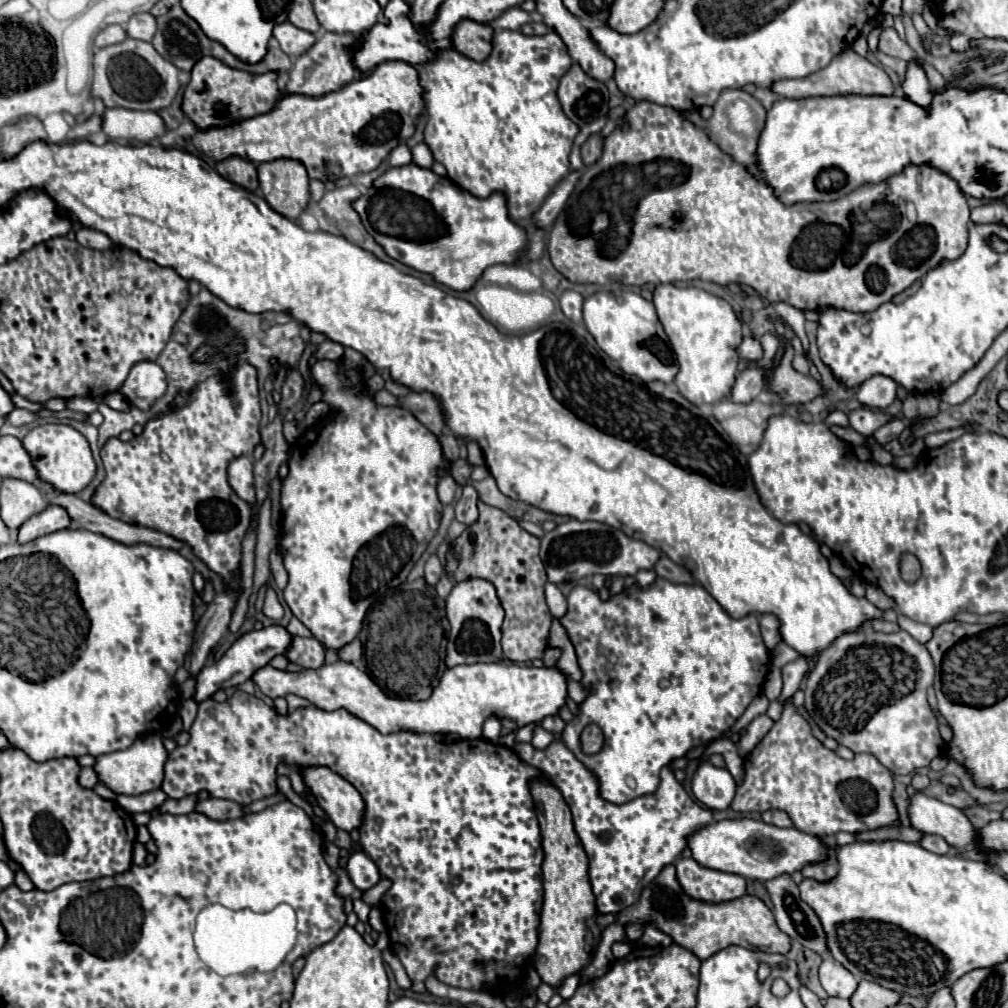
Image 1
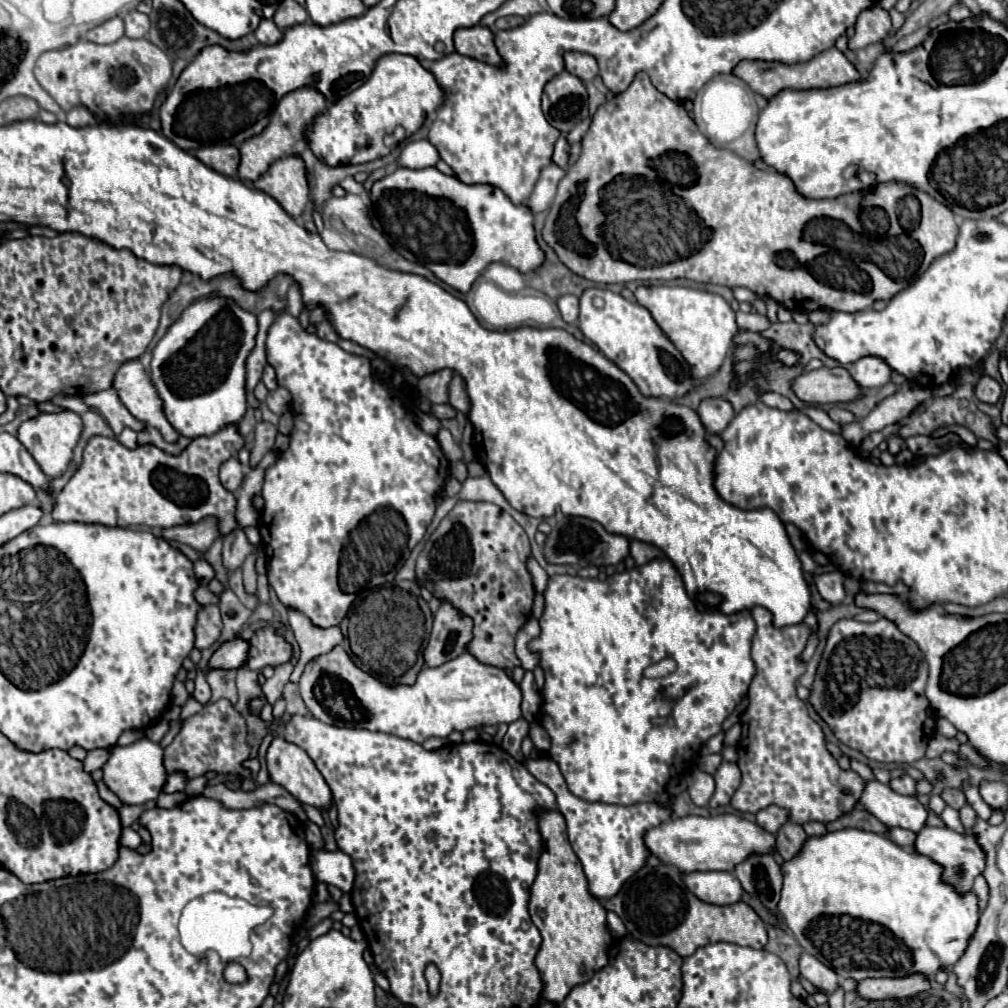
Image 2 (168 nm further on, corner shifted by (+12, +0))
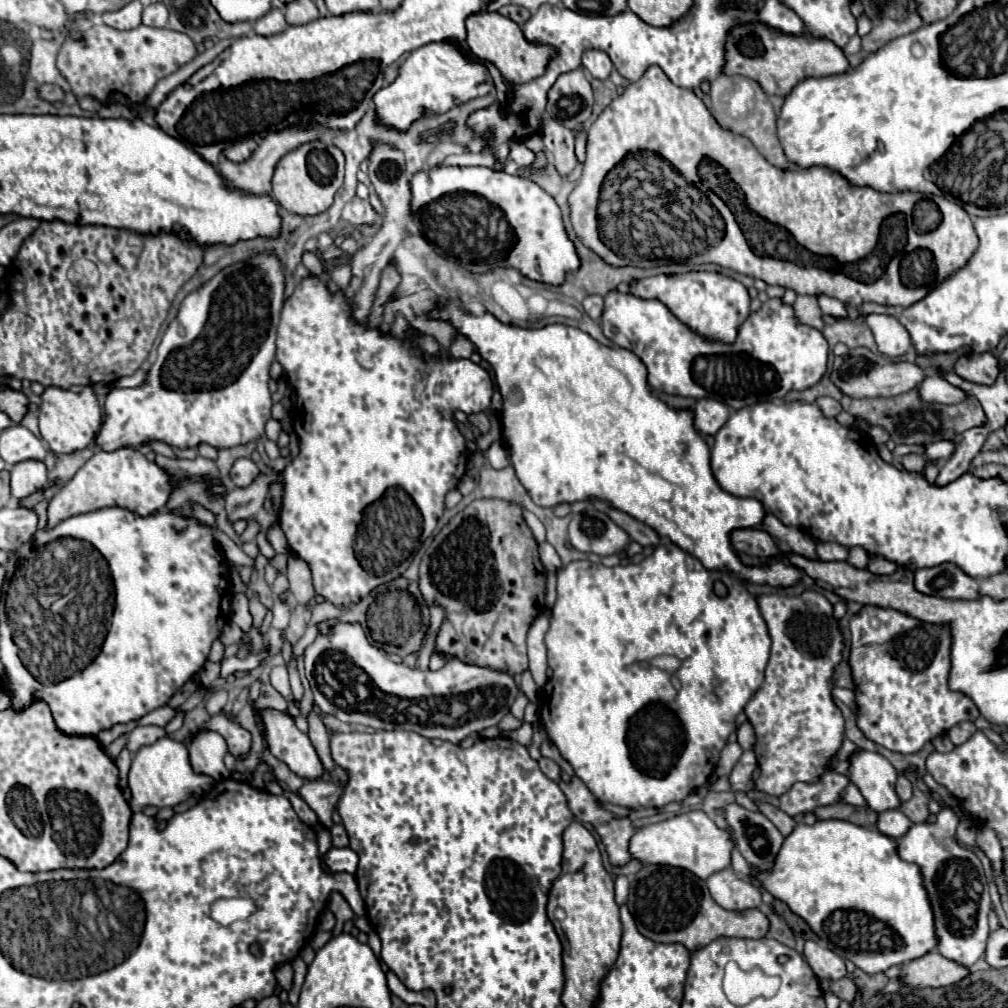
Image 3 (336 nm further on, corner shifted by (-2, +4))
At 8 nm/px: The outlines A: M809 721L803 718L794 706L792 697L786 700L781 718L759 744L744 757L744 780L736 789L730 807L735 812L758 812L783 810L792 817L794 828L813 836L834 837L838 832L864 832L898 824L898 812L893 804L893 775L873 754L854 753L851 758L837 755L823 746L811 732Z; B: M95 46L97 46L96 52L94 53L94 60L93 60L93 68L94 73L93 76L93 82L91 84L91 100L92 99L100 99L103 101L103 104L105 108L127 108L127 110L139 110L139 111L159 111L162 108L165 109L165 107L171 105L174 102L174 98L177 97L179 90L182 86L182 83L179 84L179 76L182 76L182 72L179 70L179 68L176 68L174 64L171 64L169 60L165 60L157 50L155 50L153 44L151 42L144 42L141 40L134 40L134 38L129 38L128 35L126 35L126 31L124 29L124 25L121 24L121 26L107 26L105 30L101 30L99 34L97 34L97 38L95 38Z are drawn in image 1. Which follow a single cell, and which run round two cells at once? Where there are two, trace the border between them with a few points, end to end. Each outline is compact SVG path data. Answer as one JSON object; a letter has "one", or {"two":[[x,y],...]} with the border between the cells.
{"A":"one","B":{"two":[[127,37],[118,43],[99,48]]}}

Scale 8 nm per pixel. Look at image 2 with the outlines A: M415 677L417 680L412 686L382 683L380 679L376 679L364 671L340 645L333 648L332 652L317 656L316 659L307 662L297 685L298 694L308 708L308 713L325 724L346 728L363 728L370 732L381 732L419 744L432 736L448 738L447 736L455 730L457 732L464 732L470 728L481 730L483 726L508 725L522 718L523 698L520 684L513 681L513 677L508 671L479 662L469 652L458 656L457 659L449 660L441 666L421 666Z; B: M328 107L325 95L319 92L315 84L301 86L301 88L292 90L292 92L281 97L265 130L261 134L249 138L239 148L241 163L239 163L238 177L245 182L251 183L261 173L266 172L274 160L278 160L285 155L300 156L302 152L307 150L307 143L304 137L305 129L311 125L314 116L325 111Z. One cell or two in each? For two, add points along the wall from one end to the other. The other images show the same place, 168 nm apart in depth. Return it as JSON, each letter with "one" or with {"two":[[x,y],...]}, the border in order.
{"A":"one","B":"one"}

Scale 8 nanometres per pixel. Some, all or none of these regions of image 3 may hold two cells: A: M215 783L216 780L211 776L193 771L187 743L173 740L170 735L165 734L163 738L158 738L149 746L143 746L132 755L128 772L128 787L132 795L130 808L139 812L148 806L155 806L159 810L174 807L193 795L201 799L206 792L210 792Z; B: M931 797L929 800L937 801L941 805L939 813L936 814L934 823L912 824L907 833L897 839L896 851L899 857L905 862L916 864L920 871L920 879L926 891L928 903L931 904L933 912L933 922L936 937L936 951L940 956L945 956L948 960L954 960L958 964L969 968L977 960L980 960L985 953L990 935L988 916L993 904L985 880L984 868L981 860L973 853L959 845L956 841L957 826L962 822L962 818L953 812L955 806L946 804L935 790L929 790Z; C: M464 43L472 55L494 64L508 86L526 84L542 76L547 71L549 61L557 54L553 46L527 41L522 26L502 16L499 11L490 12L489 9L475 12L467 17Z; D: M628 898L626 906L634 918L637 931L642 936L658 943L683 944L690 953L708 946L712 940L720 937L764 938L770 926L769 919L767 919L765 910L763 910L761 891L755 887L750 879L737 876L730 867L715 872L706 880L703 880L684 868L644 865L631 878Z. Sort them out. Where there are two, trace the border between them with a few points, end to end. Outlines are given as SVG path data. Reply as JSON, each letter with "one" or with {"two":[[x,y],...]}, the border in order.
{"A":"one","B":"one","C":"one","D":{"two":[[706,880],[705,885],[710,896],[722,907],[731,910],[753,907],[762,908]]}}

